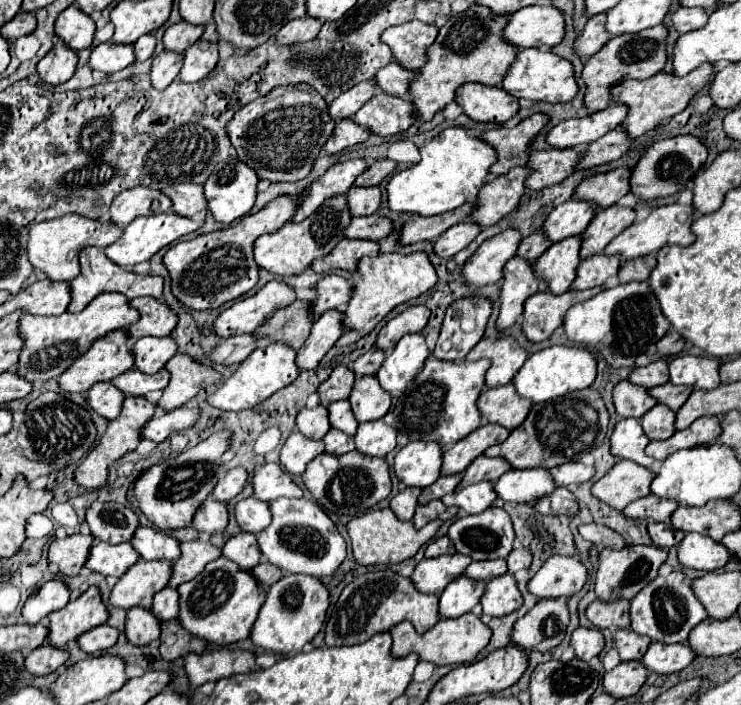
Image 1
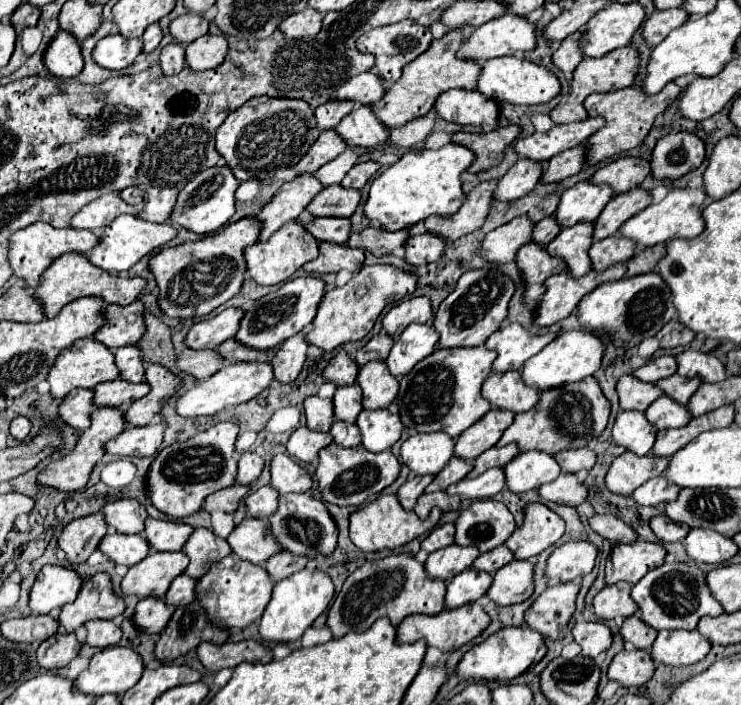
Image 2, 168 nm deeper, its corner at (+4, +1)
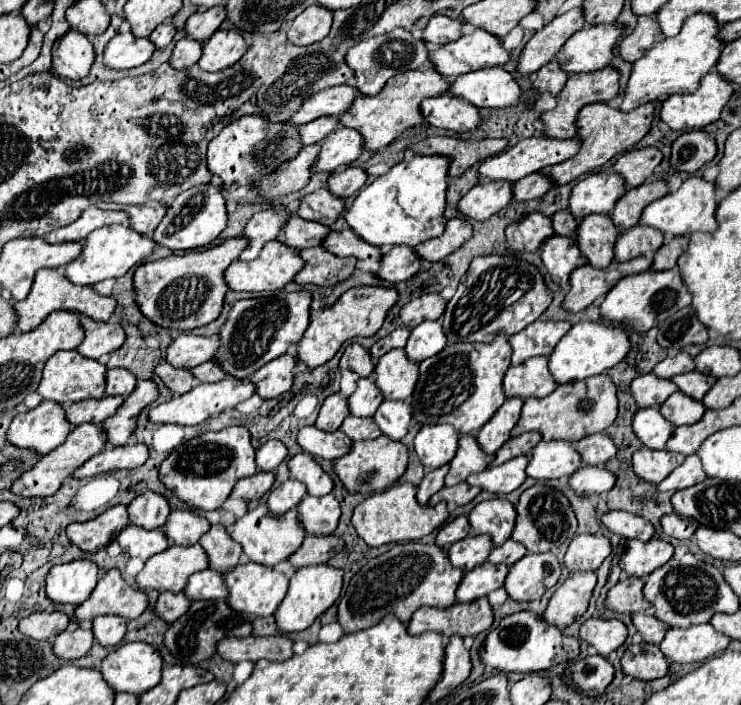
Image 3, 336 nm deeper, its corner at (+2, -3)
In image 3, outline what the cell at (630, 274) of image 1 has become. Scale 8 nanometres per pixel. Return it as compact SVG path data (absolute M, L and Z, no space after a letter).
M676 236L670 242L666 242L654 256L652 270L668 270L674 268L680 254L688 248L688 236Z

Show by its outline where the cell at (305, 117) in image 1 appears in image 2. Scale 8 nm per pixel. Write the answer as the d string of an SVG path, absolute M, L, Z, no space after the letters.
M258 96L226 116L216 130L216 150L226 158L238 180L266 180L280 168L298 164L318 136L320 128L306 100Z

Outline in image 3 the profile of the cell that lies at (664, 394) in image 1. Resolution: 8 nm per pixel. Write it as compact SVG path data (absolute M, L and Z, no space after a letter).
M688 372L688 374L678 374L672 378L676 382L676 386L688 394L690 398L702 400L706 396L706 392L716 384L716 378L712 374L704 374L704 372Z

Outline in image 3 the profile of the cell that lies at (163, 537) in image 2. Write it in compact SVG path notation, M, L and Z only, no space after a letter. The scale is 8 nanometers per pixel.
M184 508L184 510L174 510L166 522L166 536L170 538L170 544L196 544L202 534L210 530L210 522L196 510Z

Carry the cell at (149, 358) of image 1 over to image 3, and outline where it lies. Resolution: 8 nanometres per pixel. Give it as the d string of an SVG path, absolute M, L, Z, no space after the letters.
M122 368L106 372L106 396L128 396L136 386L136 378Z

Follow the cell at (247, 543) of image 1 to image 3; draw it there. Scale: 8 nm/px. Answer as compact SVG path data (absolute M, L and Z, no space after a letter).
M260 504L236 520L234 530L232 530L232 538L242 546L244 554L252 562L264 564L264 566L276 566L278 562L288 560L302 546L302 540L306 538L306 530L300 522L296 508L282 514L282 516L276 516L276 514L270 514L266 504Z

